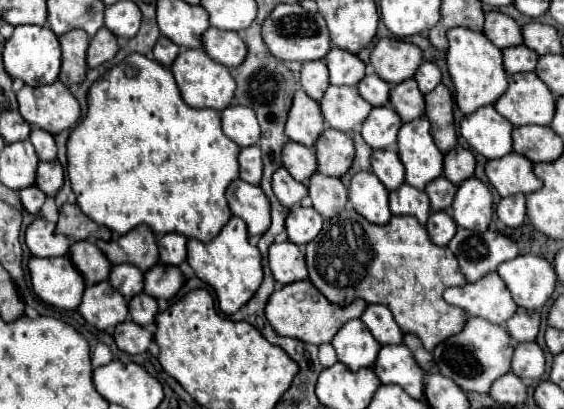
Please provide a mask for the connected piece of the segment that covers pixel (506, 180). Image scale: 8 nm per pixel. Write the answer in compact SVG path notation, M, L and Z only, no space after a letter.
M510 152L500 160L488 160L486 176L500 196L512 196L518 192L530 194L542 186L542 180L536 178L532 170L532 162L516 152Z

